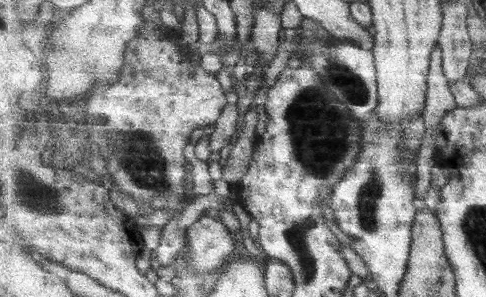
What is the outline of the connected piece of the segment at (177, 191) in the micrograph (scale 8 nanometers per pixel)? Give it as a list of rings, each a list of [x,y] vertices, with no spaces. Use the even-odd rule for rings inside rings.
[[[148,22],[142,23],[138,38],[134,38],[126,50],[126,66],[118,82],[106,88],[98,88],[96,92],[92,91],[86,100],[74,106],[64,102],[59,108],[64,112],[68,128],[90,125],[88,131],[91,150],[96,150],[100,158],[106,158],[105,168],[110,170],[107,172],[110,183],[122,186],[122,190],[131,195],[136,203],[151,205],[155,210],[173,210],[174,216],[171,220],[179,216],[186,207],[185,146],[188,146],[196,130],[214,126],[227,106],[224,90],[216,75],[210,75],[200,64],[192,68],[189,54],[178,52],[177,45],[171,42],[172,34],[172,30],[164,26],[158,28]],[[100,117],[106,120],[102,124],[96,124]]]

